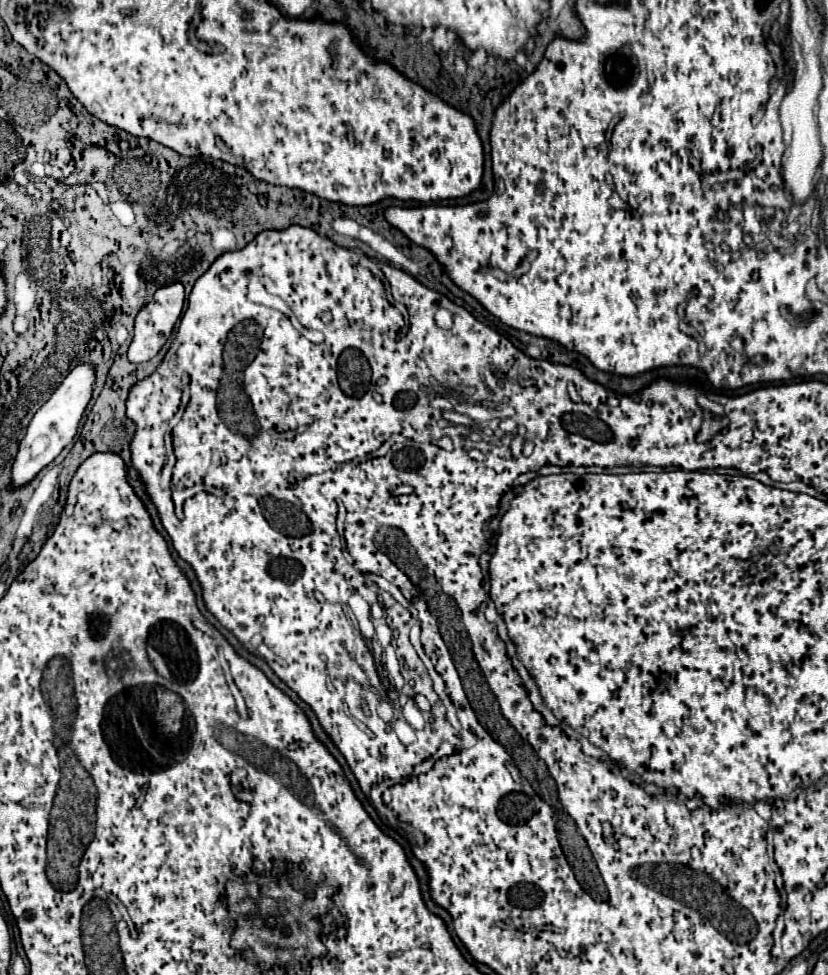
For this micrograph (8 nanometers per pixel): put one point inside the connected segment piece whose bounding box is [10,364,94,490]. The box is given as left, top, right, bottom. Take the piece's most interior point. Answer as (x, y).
(56, 422)

